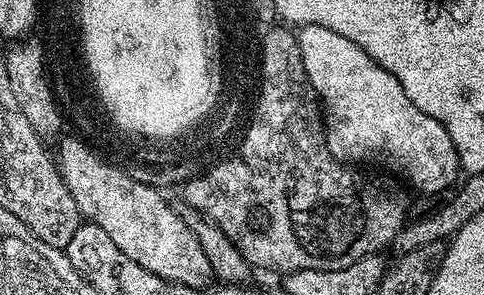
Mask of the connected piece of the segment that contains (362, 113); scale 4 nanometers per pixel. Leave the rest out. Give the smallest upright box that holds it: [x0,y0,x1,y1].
[296,23,461,197]

